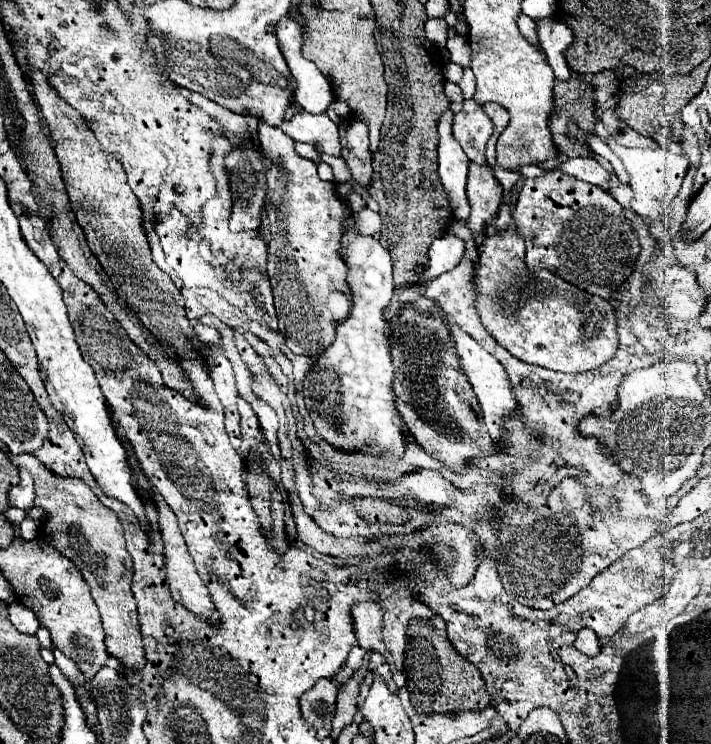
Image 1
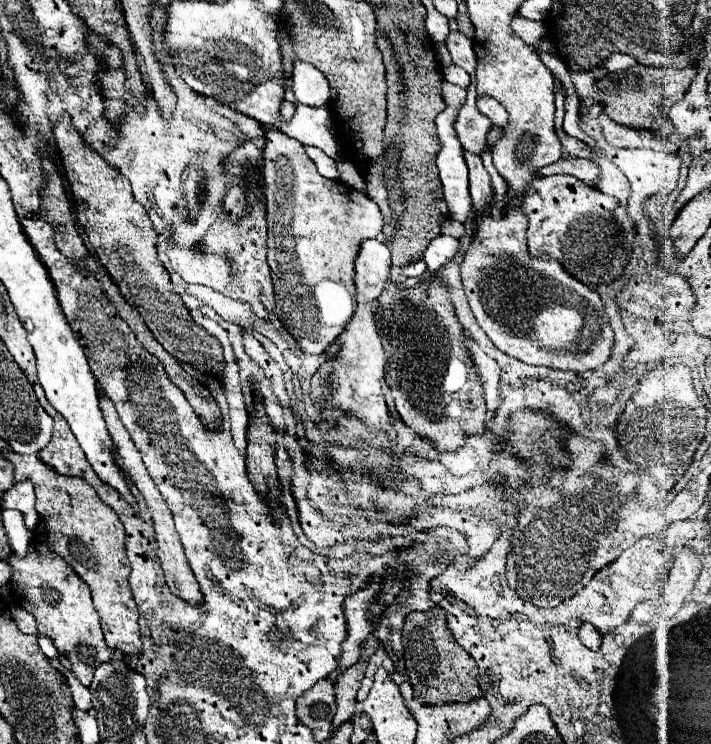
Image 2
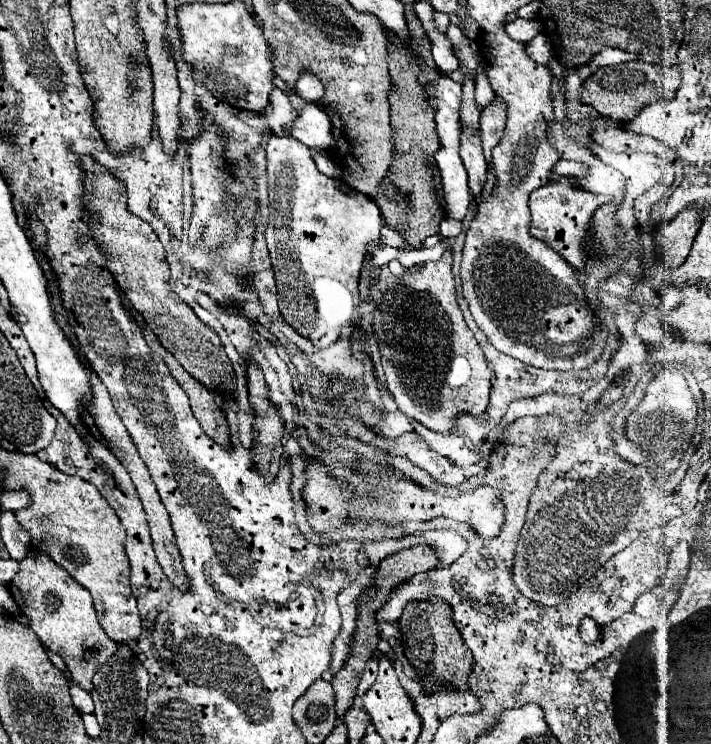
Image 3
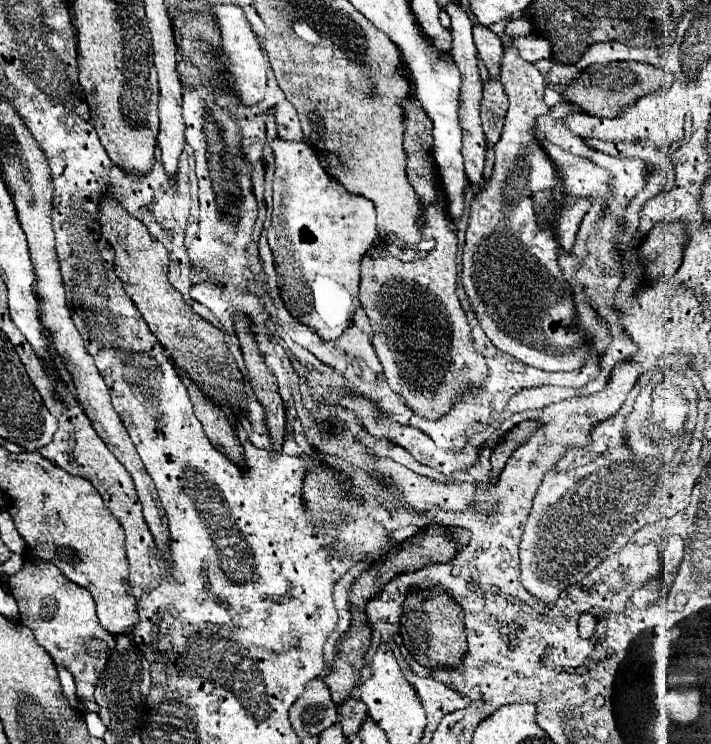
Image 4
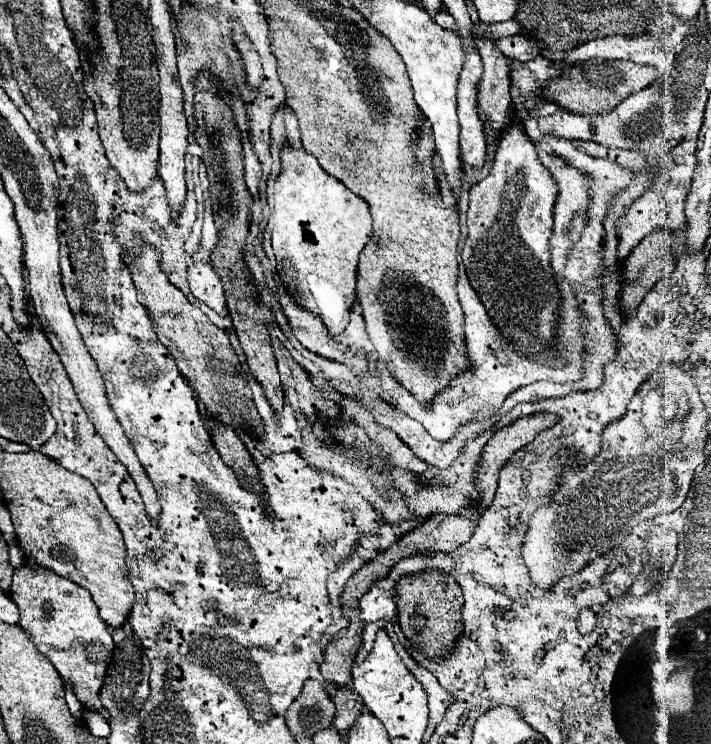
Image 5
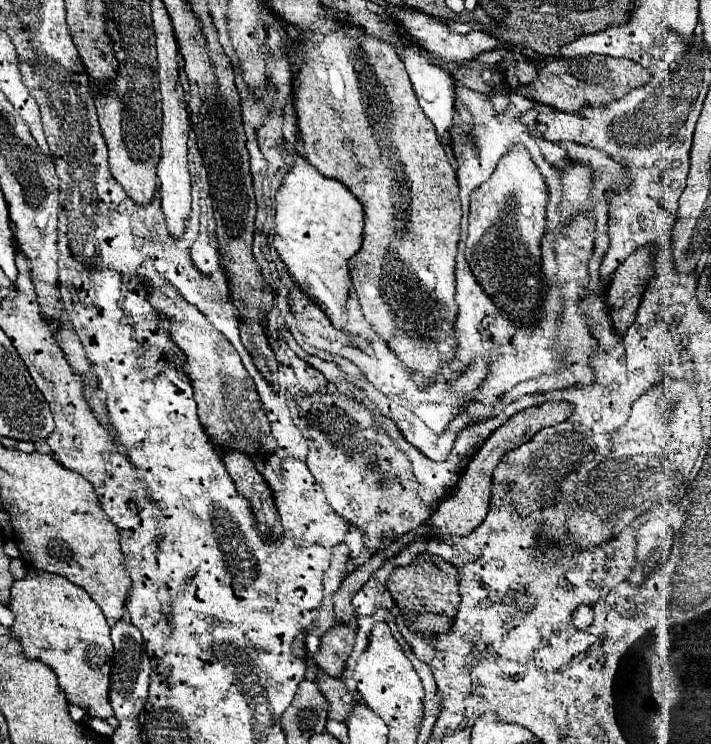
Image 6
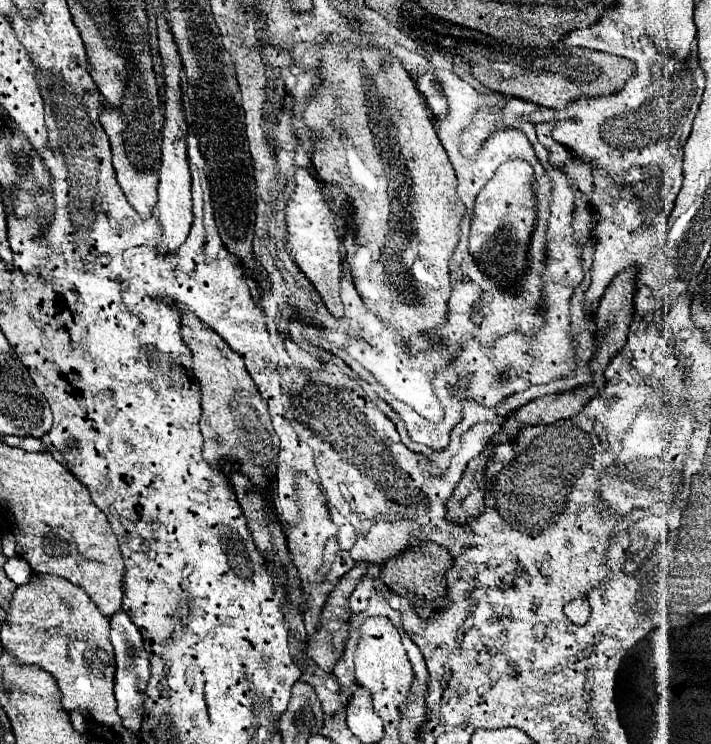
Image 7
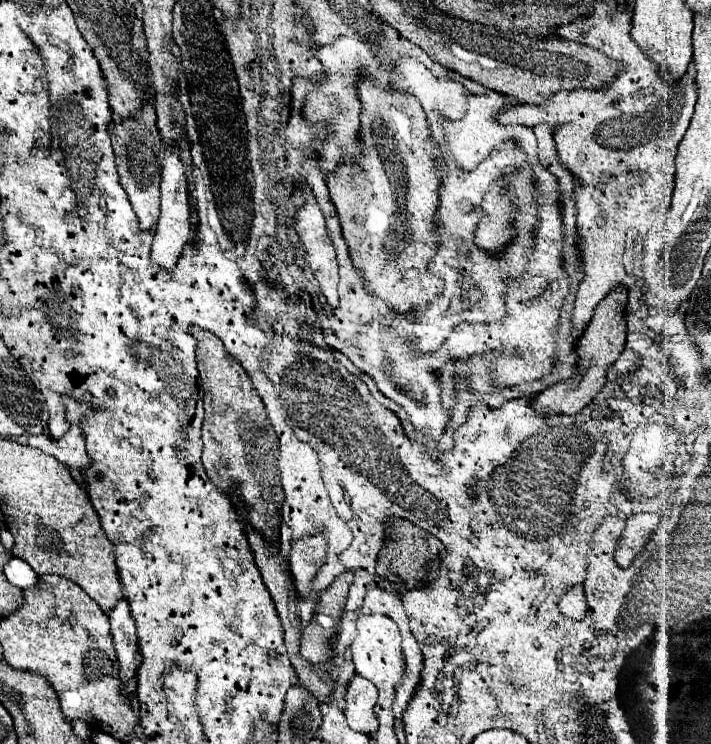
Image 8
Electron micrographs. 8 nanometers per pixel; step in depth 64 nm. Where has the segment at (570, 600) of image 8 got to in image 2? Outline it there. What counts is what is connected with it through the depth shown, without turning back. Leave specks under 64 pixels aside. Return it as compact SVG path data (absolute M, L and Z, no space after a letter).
M582 624L578 630L578 638L590 650L598 650L602 642L602 636L596 632L596 628L592 628L592 624Z

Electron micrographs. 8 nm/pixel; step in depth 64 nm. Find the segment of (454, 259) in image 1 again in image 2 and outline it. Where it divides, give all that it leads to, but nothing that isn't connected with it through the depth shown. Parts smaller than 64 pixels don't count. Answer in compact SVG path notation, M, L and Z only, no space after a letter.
M440 234L436 240L430 242L430 246L426 248L422 260L426 262L430 272L438 272L438 270L442 270L454 258L458 248L460 248L460 244L458 244L456 238Z

